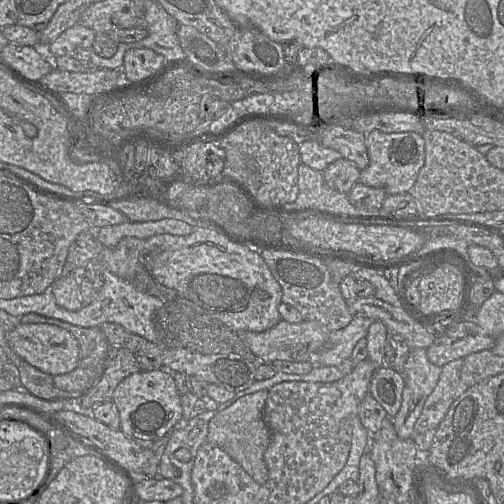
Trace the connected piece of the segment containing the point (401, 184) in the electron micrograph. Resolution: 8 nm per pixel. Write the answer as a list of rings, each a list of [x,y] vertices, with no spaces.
[[[372,130],[366,135],[365,143],[369,164],[360,171],[358,182],[370,187],[382,188],[387,195],[409,192],[425,162],[423,136],[413,131],[384,133]]]

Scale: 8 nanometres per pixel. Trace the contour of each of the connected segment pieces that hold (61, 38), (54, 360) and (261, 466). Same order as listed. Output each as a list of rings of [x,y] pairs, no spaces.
[[[77,23],[64,31],[50,44],[50,50],[54,57],[75,56],[81,49],[91,49],[94,45],[97,33]]]
[[[20,323],[9,333],[8,345],[23,360],[50,375],[67,374],[78,366],[80,360],[77,339],[66,329],[53,324]]]
[[[259,390],[238,398],[233,404],[216,413],[208,424],[206,442],[225,451],[258,484],[268,480],[263,454],[270,441],[270,431],[264,420],[264,406],[269,390]]]

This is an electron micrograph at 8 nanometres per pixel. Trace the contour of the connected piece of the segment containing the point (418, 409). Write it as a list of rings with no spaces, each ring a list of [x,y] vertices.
[[[426,349],[411,350],[404,368],[405,386],[401,408],[393,418],[399,438],[411,438],[414,425],[421,415],[427,398],[438,384],[441,373],[442,367],[429,361]]]

